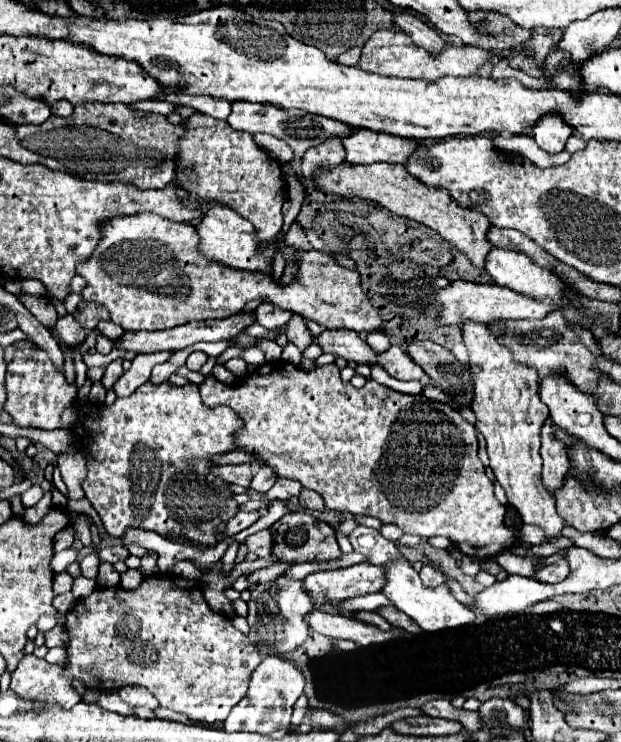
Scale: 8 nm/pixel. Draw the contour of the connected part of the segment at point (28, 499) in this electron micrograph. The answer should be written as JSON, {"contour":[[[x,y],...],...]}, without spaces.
{"contour":[[[32,484],[32,486],[22,494],[22,504],[24,504],[24,506],[34,506],[42,496],[44,496],[42,486],[40,486],[40,484]]]}

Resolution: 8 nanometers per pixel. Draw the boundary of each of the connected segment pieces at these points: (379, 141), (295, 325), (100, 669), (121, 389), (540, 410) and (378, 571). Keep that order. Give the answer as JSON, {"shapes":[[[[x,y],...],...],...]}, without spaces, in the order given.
{"shapes":[[[[360,128],[344,142],[346,162],[356,162],[356,164],[374,164],[374,162],[404,164],[408,156],[416,152],[416,146],[418,140],[414,138],[374,132],[368,128]]],[[[294,314],[290,318],[290,322],[286,324],[286,336],[290,342],[294,342],[300,350],[304,350],[308,344],[312,344],[312,334],[306,328],[306,320],[300,314]]],[[[150,576],[134,592],[118,588],[98,588],[88,598],[78,600],[66,614],[66,660],[64,664],[48,664],[34,654],[24,656],[12,672],[10,690],[24,698],[52,698],[60,706],[72,708],[82,696],[74,688],[74,680],[94,690],[120,690],[122,686],[144,686],[158,700],[162,708],[182,712],[194,720],[218,722],[226,720],[230,710],[244,698],[248,690],[248,674],[262,662],[260,652],[250,646],[248,636],[238,632],[230,618],[214,612],[202,594],[198,580],[184,580],[182,576]]],[[[166,350],[166,352],[154,352],[154,354],[138,354],[132,362],[132,368],[128,372],[124,372],[116,384],[114,384],[114,392],[118,398],[122,396],[128,396],[132,394],[138,386],[142,386],[148,378],[150,378],[150,372],[156,364],[162,364],[162,362],[168,362],[170,358],[174,356],[172,350]]],[[[466,322],[462,336],[470,354],[470,370],[476,374],[472,410],[476,414],[476,428],[488,444],[490,468],[506,490],[508,504],[518,510],[522,522],[538,526],[548,540],[554,540],[560,536],[564,520],[554,508],[554,496],[548,494],[540,482],[540,428],[548,418],[548,408],[538,394],[540,378],[536,370],[516,362],[510,350],[496,342],[486,324]]],[[[360,562],[338,570],[314,572],[306,576],[302,582],[304,582],[306,594],[316,604],[380,592],[384,586],[382,566],[372,566],[368,562]]]]}

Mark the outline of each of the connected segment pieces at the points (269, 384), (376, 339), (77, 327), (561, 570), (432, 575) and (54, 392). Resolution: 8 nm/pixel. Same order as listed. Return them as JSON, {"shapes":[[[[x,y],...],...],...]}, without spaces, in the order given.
{"shapes":[[[[276,360],[276,362],[266,362],[262,366],[258,366],[252,374],[248,374],[244,380],[240,380],[240,384],[224,384],[218,378],[214,378],[212,374],[206,376],[206,380],[200,384],[200,396],[204,404],[210,406],[224,406],[228,404],[242,420],[242,428],[236,432],[234,436],[234,444],[252,454],[256,460],[260,460],[262,464],[270,466],[280,478],[292,478],[298,480],[304,488],[318,492],[324,498],[326,508],[330,510],[338,510],[338,512],[350,512],[350,514],[364,514],[364,516],[374,516],[382,522],[390,522],[396,524],[398,528],[402,528],[406,534],[416,534],[422,538],[430,538],[430,536],[444,536],[448,538],[462,554],[472,556],[472,558],[492,558],[498,552],[502,552],[504,548],[510,548],[514,542],[514,534],[504,526],[504,514],[506,508],[496,500],[494,496],[494,484],[488,480],[486,470],[482,466],[482,462],[478,460],[478,440],[476,440],[476,428],[472,424],[468,424],[462,414],[452,408],[450,404],[442,404],[442,402],[434,402],[428,400],[422,394],[400,394],[394,392],[382,384],[376,384],[374,380],[368,380],[362,388],[354,388],[350,382],[342,382],[340,380],[340,370],[334,364],[326,364],[320,366],[312,372],[306,372],[290,362],[284,360]]],[[[370,332],[368,334],[368,340],[366,340],[374,350],[386,350],[386,348],[390,348],[390,340],[388,340],[388,336],[386,334],[382,334],[382,332]]],[[[66,314],[66,316],[60,316],[58,322],[54,324],[54,328],[50,330],[52,336],[56,340],[64,340],[68,346],[76,346],[76,344],[82,344],[88,336],[86,328],[72,316],[72,314]]],[[[562,558],[560,562],[550,564],[550,566],[546,566],[546,568],[542,568],[542,570],[536,574],[536,578],[538,578],[540,582],[550,582],[550,584],[554,584],[554,582],[564,580],[564,578],[568,576],[568,572],[570,572],[568,560],[566,560],[566,558]]],[[[424,564],[424,568],[420,570],[420,578],[422,578],[424,586],[430,586],[430,588],[440,586],[444,582],[444,576],[434,566],[430,566],[430,564]]],[[[38,350],[32,358],[26,358],[22,352],[14,354],[14,360],[6,370],[6,404],[4,410],[12,414],[14,424],[32,426],[42,430],[62,428],[60,414],[64,406],[76,404],[76,386],[70,386],[60,370],[54,368],[48,354]]]]}

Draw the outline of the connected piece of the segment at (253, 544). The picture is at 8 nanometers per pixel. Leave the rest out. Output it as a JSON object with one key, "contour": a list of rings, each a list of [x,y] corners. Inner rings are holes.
{"contour":[[[260,530],[252,536],[248,536],[244,540],[248,552],[256,552],[258,558],[266,558],[270,556],[270,550],[272,550],[272,532],[270,530]]]}

